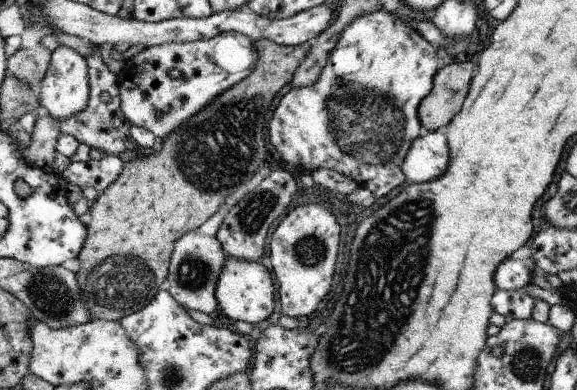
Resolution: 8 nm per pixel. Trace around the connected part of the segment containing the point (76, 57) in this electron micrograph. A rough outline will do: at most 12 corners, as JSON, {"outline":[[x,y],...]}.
{"outline":[[60,45],[40,84],[54,121],[79,114],[90,95],[87,60]]}

